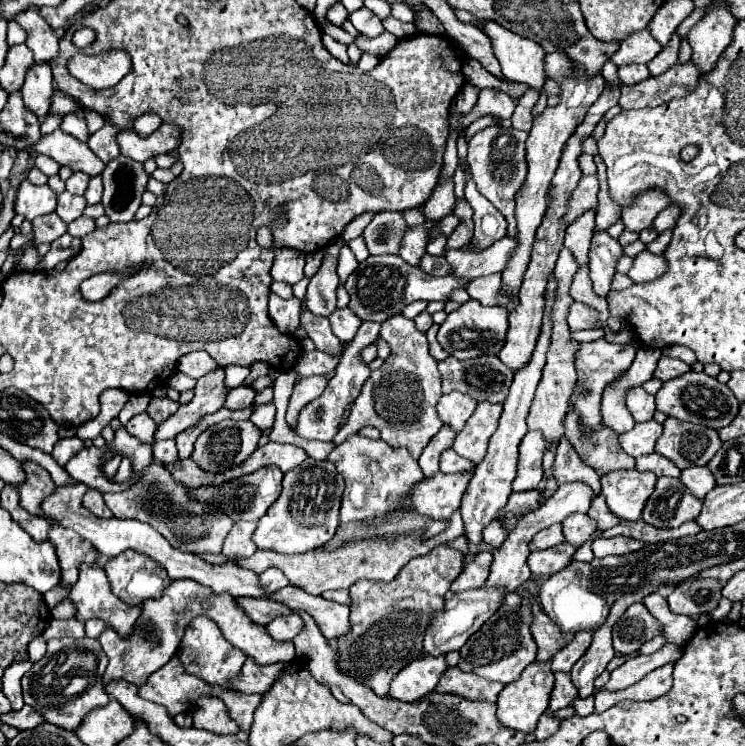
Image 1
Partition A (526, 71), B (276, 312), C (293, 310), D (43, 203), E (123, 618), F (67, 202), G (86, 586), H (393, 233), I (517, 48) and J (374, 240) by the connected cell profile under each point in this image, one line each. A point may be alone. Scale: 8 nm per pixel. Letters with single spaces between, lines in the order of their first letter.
A I
B C
D
E G
F
H J

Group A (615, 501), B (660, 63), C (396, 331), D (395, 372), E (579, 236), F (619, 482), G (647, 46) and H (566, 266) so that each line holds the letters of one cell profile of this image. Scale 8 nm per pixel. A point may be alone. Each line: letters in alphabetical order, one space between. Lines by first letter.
A F
B
C D
E
G
H

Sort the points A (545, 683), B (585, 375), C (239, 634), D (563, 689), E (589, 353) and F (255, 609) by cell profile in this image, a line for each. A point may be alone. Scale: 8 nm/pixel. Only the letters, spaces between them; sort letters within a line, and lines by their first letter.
A
B E
C
D
F

